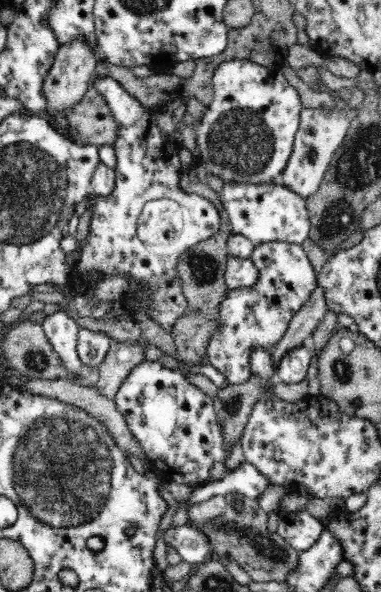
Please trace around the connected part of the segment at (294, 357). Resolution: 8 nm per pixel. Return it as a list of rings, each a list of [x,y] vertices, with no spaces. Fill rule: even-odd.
[[[304,343],[283,357],[276,369],[276,375],[281,382],[293,385],[306,379],[307,369],[311,365],[312,348],[312,345]]]

